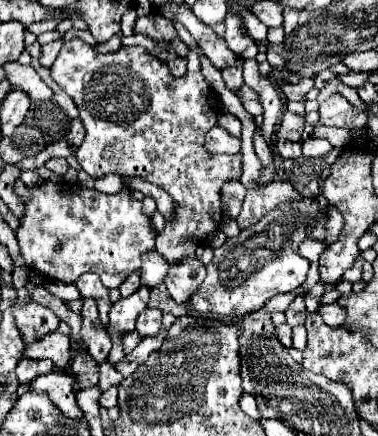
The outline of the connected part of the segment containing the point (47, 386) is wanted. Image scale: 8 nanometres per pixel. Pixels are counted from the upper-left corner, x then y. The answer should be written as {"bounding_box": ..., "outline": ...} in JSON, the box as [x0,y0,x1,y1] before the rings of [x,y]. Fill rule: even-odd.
{"bounding_box":[29,370,83,418],"outline":[[[53,370],[53,372],[45,374],[45,376],[33,378],[33,382],[29,384],[29,390],[47,394],[49,400],[51,400],[65,416],[69,416],[69,418],[83,418],[83,416],[81,416],[81,410],[77,408],[71,382],[73,382],[73,376]]]}

